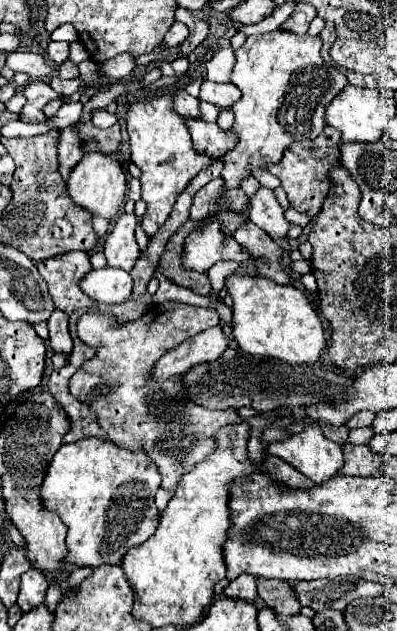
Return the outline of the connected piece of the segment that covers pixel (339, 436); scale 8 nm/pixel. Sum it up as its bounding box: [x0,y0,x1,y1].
[323,426,349,444]

